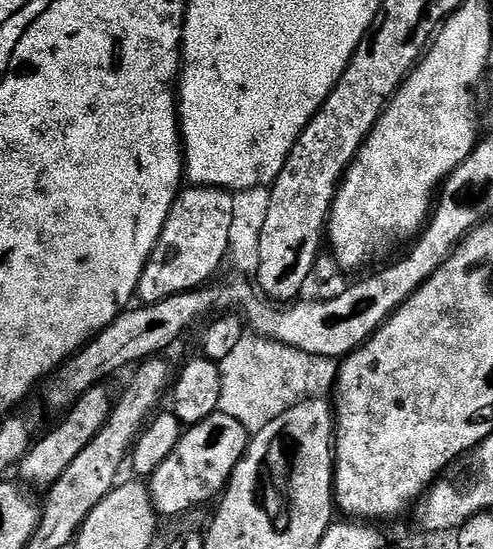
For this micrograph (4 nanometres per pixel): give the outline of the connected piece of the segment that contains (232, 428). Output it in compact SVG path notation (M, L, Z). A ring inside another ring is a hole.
M221 413L210 415L182 432L176 449L164 460L164 465L149 476L148 486L159 516L182 515L209 499L217 500L226 489L236 465L246 455L252 435L236 420Z

